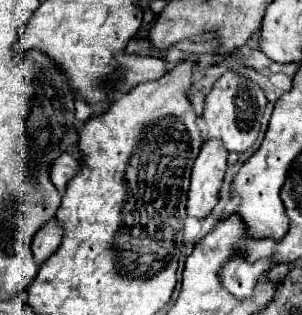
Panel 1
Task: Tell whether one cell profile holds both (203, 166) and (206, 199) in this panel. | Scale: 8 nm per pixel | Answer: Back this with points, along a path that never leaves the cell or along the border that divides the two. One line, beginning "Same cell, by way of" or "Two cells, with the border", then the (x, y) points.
Same cell, by way of (211, 185)

